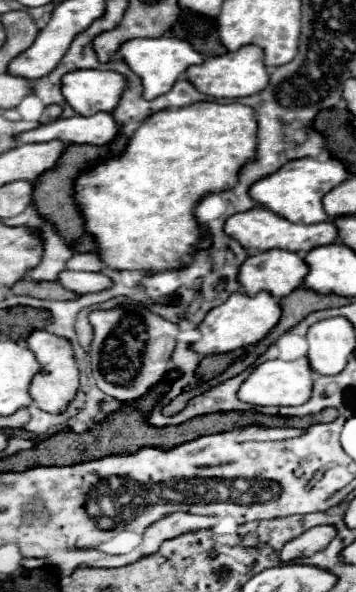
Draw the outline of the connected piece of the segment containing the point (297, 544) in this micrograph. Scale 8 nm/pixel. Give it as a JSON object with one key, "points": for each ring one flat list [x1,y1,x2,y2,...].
{"points":[[320,525,320,527,312,527,308,531,304,531,300,537,292,539,290,543,286,543,280,551,280,561,282,563,290,563,294,559,304,559,310,557,318,551,322,551,336,535,336,529,330,525]]}

